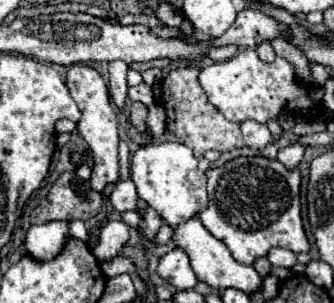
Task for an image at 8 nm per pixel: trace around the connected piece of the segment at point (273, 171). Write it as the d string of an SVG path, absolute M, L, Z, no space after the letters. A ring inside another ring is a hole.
M237 157L221 167L207 171L209 207L199 213L205 229L221 239L235 261L253 265L255 259L267 257L269 249L283 247L293 253L309 253L309 241L301 221L301 173L287 169L277 159Z

